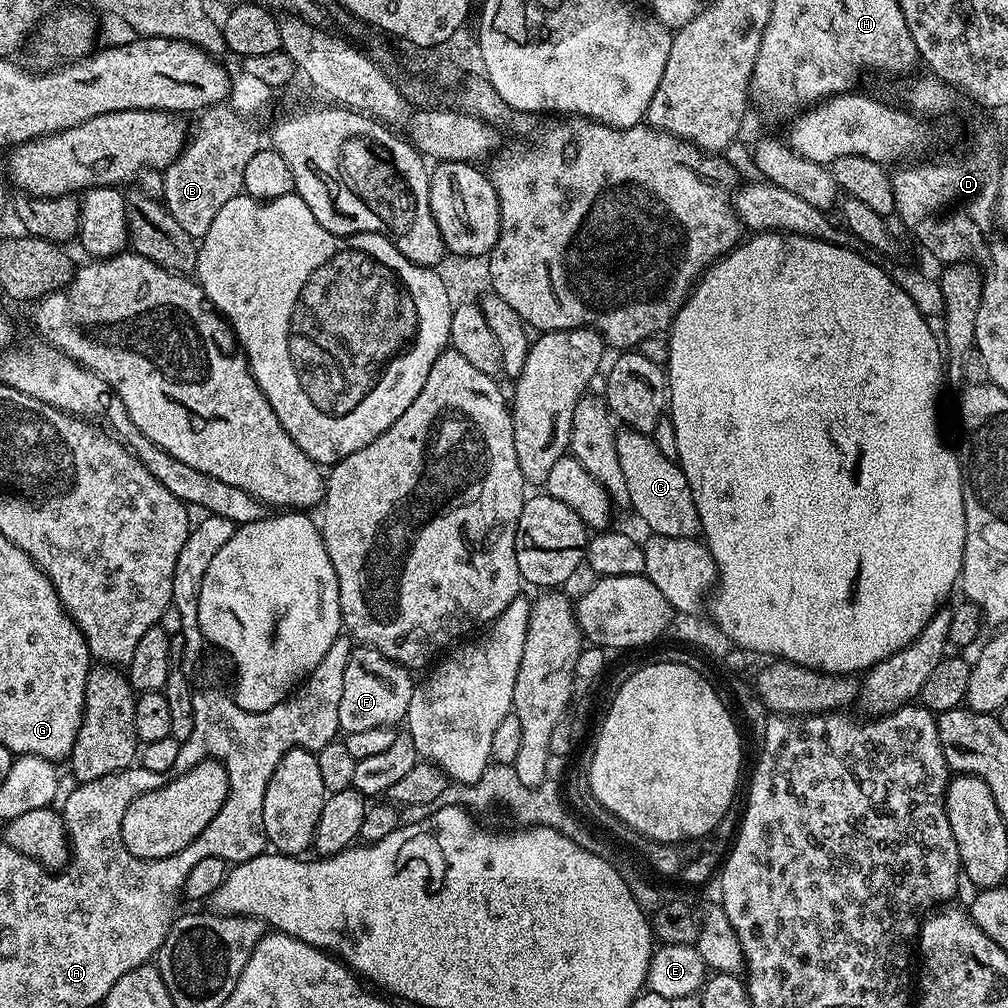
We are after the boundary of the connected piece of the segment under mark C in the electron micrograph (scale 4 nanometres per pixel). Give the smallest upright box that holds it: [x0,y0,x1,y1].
[616,427,700,540]

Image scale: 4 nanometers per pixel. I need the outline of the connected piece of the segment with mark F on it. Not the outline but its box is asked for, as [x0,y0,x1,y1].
[338,647,414,732]

